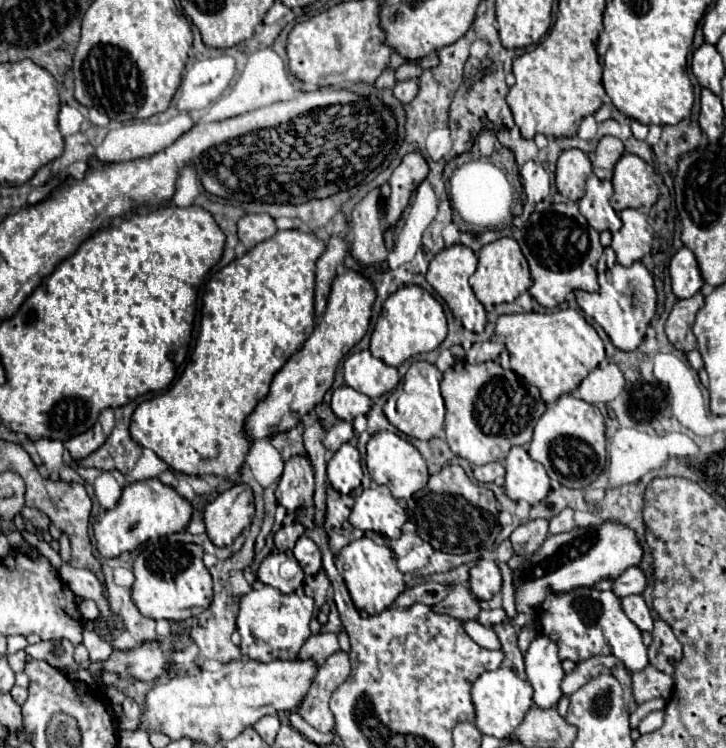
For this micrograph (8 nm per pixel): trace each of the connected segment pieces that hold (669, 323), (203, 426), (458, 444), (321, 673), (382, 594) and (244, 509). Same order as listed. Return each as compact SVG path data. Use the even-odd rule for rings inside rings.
M702 292L694 294L692 298L678 300L666 320L666 336L682 352L690 352L696 348L696 336L692 334L692 326L696 320L696 312L702 308L702 304Z
M278 230L270 240L254 246L252 250L248 250L242 258L236 258L234 262L230 262L228 266L224 266L222 270L218 270L206 284L204 288L204 296L202 296L202 322L200 322L200 334L194 346L194 352L182 372L182 376L178 378L178 382L164 394L142 402L134 414L132 414L132 424L130 424L130 434L132 440L138 442L144 448L150 448L152 452L158 454L158 458L162 458L172 470L182 472L182 474L192 474L192 476L208 476L214 474L218 478L228 478L228 476L236 476L242 468L242 462L252 446L248 434L246 434L246 418L254 412L254 408L268 396L268 388L272 378L276 376L276 372L302 348L302 344L308 340L308 336L314 330L314 270L316 270L316 260L322 256L324 252L324 242L318 240L314 234L304 234L300 230Z
M456 362L444 372L440 386L446 402L446 442L456 456L466 458L470 464L502 462L512 446L524 446L532 440L532 430L546 410L538 388L496 362L474 366Z
M344 650L332 654L318 670L308 696L304 698L302 706L298 708L300 716L320 732L334 730L334 716L330 712L330 698L340 684L344 684L350 676L350 656Z
M360 538L346 544L336 556L336 568L342 570L342 578L352 596L352 602L358 610L366 610L368 614L380 614L386 610L400 592L404 592L404 576L396 566L396 556L388 546L380 546L370 538Z
M236 484L222 492L204 508L204 524L210 542L218 548L230 546L234 538L250 526L252 514L252 490L248 486Z

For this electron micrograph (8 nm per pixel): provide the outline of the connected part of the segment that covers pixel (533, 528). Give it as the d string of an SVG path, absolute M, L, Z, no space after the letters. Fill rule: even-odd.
M546 518L520 524L510 536L514 552L520 556L534 554L542 546L542 542L548 538L548 524L550 524L550 520L546 520Z

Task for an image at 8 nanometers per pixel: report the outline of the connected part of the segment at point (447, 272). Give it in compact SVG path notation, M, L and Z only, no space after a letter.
M456 244L456 246L450 246L450 248L444 248L442 252L436 254L436 258L430 262L428 266L428 274L426 274L426 280L428 284L438 292L438 296L442 296L442 300L448 304L448 308L452 310L454 318L458 318L466 330L472 330L472 332L484 332L484 326L486 326L486 310L478 298L474 296L470 284L468 284L468 278L474 274L476 270L476 254L464 246L464 244Z

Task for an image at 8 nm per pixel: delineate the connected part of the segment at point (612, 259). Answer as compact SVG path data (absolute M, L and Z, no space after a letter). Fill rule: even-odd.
M609 246L604 248L604 253L602 254L600 260L598 261L597 268L601 271L608 271L616 264L616 255L613 249Z

